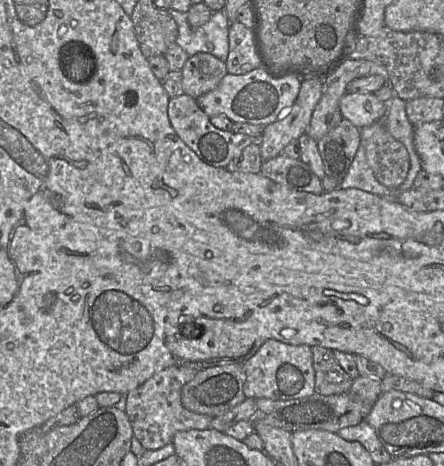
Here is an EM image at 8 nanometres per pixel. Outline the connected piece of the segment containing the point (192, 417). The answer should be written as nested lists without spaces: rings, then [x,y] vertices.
[[[170,366],[155,373],[142,385],[125,395],[125,413],[132,425],[134,437],[137,438],[143,450],[156,450],[172,443],[174,435],[179,431],[210,428],[213,419],[211,416],[190,411],[181,401],[183,386],[192,380],[197,372],[197,369],[189,366]]]

